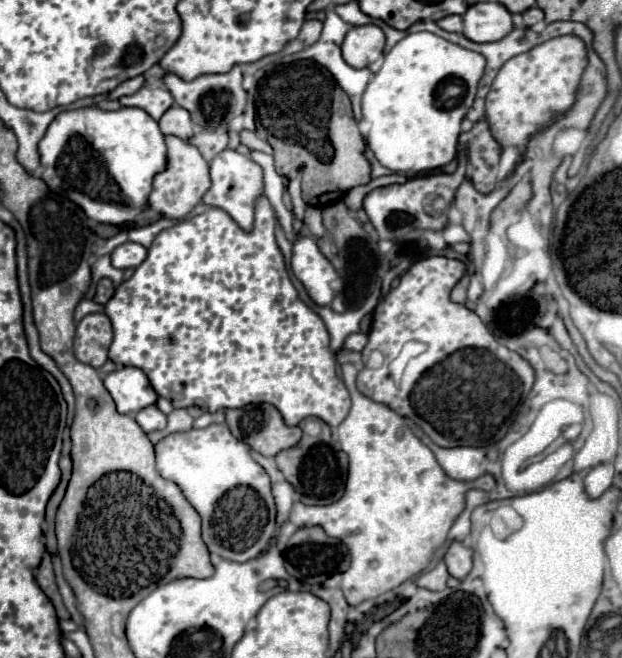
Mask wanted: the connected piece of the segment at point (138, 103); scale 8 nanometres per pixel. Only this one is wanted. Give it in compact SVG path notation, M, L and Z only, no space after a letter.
M143 85L137 93L133 93L129 97L121 97L119 101L125 107L139 107L139 109L147 111L155 121L159 121L163 117L163 113L175 103L169 89L165 89L165 87L163 89L161 87L151 89L147 85Z

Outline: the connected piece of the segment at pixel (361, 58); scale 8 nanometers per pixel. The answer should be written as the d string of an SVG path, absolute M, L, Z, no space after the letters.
M377 25L351 27L343 41L343 59L351 67L369 67L385 47L385 33Z

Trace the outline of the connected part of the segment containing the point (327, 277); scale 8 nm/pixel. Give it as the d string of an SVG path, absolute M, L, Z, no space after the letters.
M299 237L293 245L291 261L295 277L303 283L305 291L317 305L329 305L333 301L333 279L337 277L335 267L319 251L315 239Z

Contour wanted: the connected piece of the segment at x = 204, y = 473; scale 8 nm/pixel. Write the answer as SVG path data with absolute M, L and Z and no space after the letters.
M227 425L173 433L155 445L155 453L161 477L177 483L203 519L203 541L211 553L245 563L267 551L279 537L281 527L277 525L271 479L251 457L249 445L233 437Z

